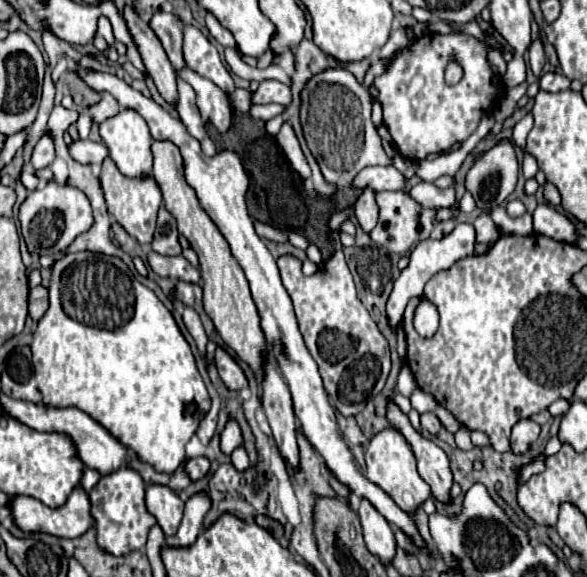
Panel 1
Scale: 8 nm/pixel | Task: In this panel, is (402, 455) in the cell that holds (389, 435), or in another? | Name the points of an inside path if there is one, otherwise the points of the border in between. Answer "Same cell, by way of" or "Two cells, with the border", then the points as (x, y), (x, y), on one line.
Same cell, by way of (394, 447)

